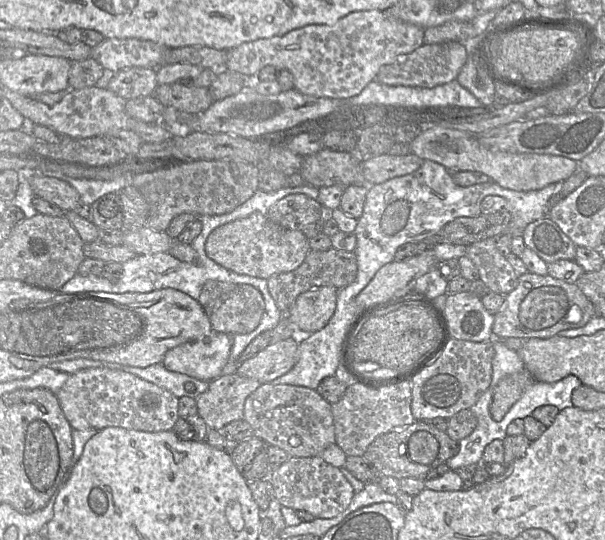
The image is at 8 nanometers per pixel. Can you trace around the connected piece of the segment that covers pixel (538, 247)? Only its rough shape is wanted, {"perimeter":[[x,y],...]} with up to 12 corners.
{"perimeter":[[549,217],[528,224],[526,247],[546,263],[577,246]]}

